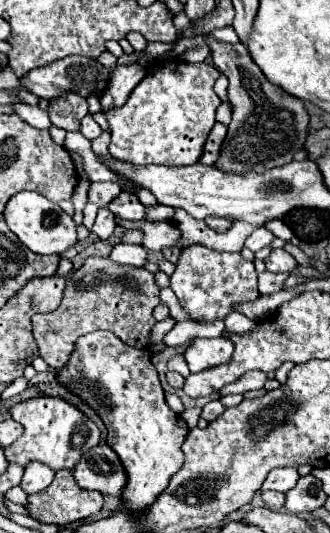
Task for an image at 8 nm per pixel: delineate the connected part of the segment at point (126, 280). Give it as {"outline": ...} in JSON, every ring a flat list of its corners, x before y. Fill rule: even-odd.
{"outline":[[90,257,68,281,64,299,60,307,48,315,34,315,34,339,40,349,40,357,52,367,62,369,68,363,68,357,74,349,74,343,80,335,96,329,114,331,124,343,132,347,148,347,148,331,156,323,152,317,158,299,160,287,154,281,154,275,142,267,118,265,110,259]]}

